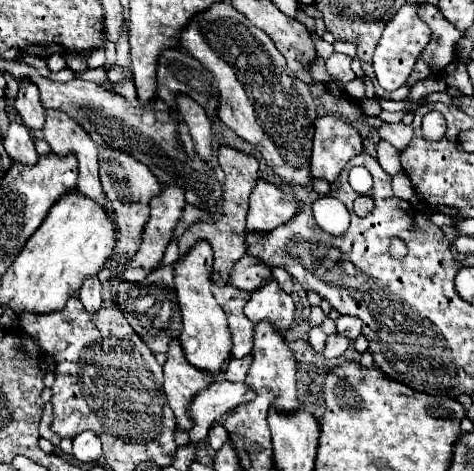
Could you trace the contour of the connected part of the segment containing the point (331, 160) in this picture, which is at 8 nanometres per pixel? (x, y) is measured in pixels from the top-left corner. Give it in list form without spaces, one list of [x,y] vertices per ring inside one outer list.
[[[334,115],[316,119],[314,127],[316,131],[314,131],[314,147],[310,159],[312,177],[334,183],[344,165],[352,157],[366,151],[364,141],[354,125]]]

